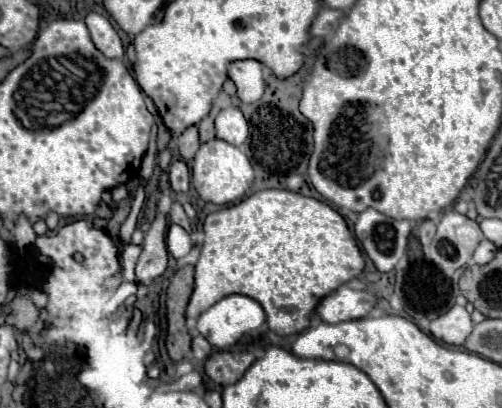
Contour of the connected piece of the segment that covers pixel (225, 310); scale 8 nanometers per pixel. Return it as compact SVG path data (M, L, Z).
M229 295L197 319L197 331L217 349L229 349L265 323L263 307L245 295Z

